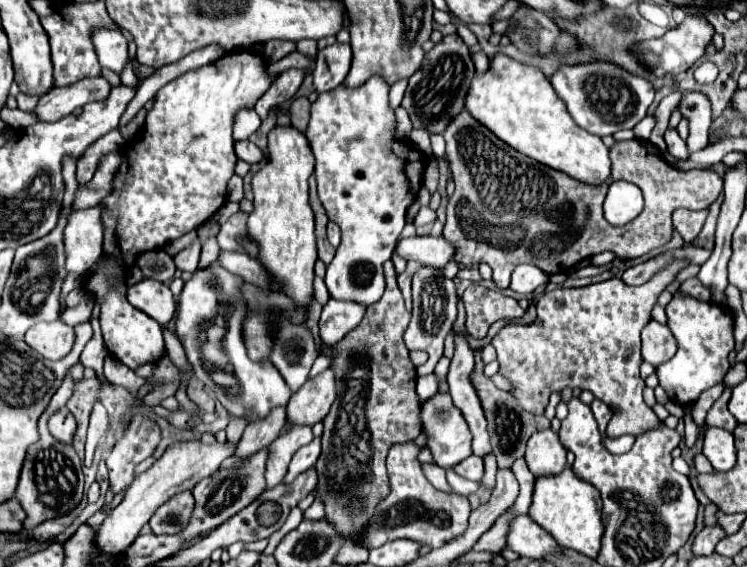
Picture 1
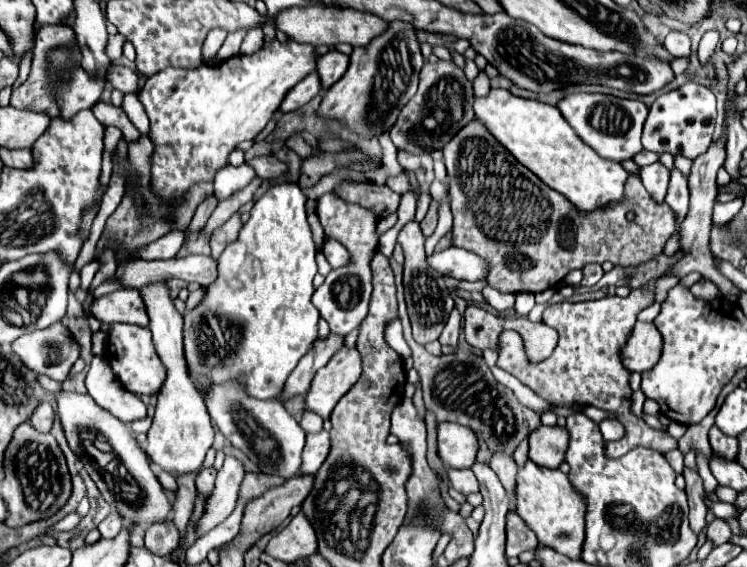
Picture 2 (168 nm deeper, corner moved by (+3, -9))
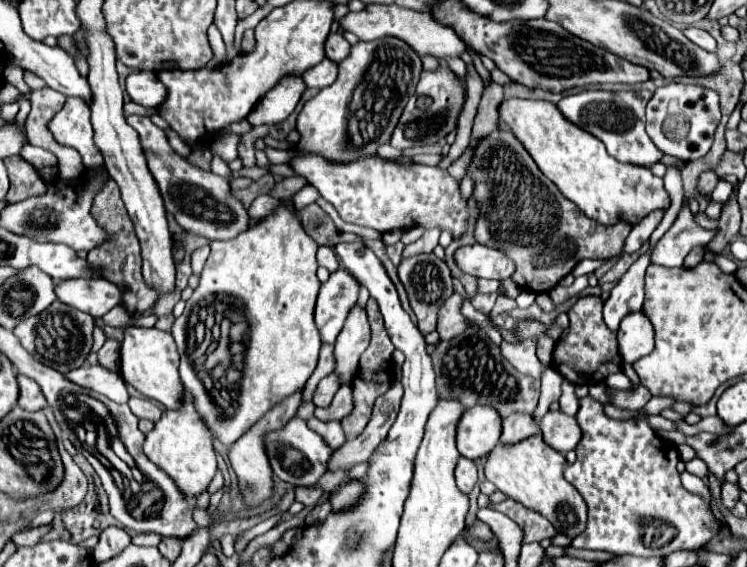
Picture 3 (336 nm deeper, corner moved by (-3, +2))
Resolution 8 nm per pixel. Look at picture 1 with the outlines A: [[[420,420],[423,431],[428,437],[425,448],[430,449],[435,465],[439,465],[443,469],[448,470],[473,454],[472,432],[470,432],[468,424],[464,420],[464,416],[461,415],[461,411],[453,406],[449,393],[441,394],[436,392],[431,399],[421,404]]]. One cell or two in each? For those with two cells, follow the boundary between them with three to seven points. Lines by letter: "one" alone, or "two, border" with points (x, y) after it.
A: one

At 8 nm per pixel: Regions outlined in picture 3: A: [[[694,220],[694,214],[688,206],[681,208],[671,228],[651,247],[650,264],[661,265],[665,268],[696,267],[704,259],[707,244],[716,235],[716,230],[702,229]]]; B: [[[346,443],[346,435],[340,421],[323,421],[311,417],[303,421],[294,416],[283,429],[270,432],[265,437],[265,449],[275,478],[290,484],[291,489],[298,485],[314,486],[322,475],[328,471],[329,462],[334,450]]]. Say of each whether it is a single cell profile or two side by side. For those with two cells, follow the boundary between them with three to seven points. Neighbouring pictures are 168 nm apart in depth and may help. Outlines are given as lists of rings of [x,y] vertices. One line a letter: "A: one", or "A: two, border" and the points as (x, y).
A: two, border (705, 248), (702, 245), (695, 246), (682, 261), (683, 266)
B: two, border (306, 421), (306, 424), (333, 450)

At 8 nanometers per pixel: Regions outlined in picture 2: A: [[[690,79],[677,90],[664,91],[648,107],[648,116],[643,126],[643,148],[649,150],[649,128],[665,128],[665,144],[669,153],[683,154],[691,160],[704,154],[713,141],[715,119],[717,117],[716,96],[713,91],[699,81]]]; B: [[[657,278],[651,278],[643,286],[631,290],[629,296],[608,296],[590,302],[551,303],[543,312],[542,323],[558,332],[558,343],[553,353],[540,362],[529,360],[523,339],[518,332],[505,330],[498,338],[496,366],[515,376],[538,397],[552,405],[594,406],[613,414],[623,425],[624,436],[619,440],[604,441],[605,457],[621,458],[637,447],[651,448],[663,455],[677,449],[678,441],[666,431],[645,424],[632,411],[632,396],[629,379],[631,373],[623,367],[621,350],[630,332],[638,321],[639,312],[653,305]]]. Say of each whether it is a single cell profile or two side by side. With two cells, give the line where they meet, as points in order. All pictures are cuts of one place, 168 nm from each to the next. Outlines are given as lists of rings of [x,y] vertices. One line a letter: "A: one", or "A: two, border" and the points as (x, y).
A: one
B: one

